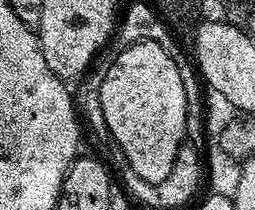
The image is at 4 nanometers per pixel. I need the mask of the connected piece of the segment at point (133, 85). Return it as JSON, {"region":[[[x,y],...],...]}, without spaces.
{"region":[[[150,41],[116,52],[101,88],[101,110],[110,135],[124,151],[127,167],[151,184],[161,184],[176,169],[176,155],[188,130],[188,103],[173,59]]]}

